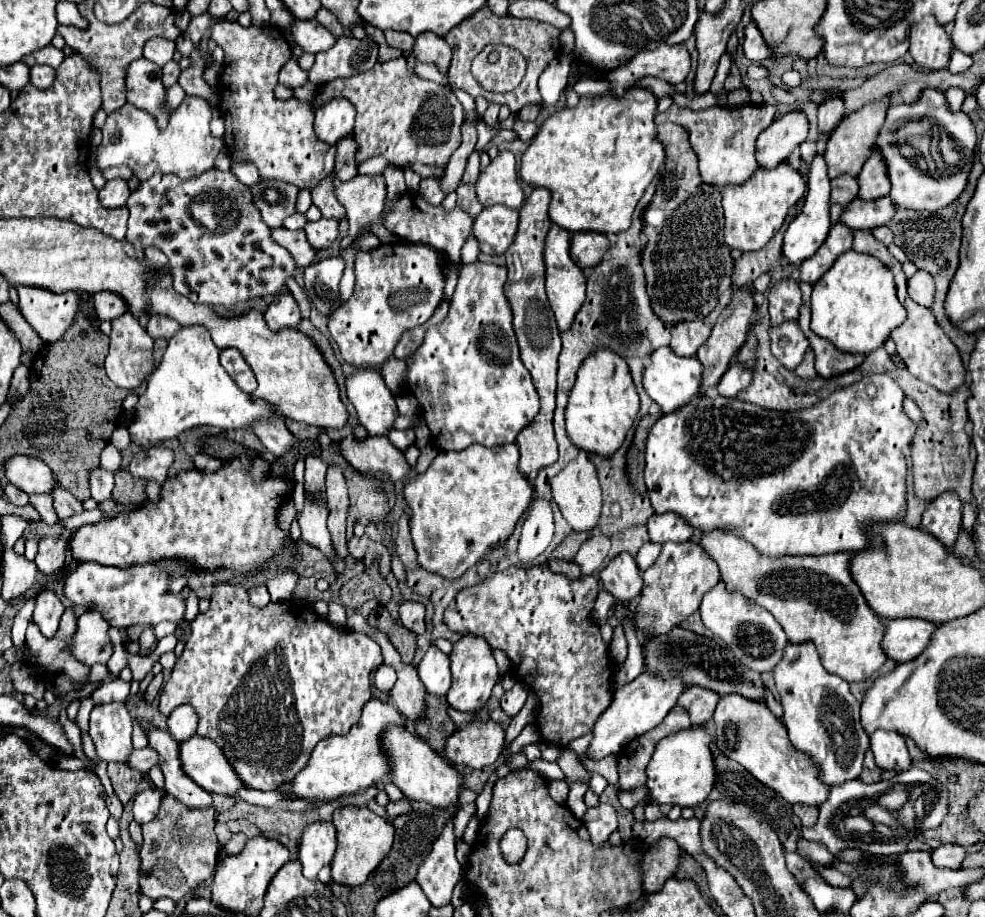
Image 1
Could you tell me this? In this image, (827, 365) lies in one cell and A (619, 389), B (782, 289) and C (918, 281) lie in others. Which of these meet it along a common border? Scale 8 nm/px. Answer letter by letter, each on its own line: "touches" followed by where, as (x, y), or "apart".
A: apart
B: touches (799, 312)
C: apart

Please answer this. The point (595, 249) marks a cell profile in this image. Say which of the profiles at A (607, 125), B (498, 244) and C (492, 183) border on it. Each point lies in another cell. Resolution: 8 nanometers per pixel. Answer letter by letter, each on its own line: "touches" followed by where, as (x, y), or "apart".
A: touches (591, 231)
B: apart
C: apart

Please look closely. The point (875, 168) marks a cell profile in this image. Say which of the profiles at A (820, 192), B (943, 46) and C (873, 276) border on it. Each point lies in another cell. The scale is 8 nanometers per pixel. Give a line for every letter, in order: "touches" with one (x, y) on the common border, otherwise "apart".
A: apart
B: apart
C: apart

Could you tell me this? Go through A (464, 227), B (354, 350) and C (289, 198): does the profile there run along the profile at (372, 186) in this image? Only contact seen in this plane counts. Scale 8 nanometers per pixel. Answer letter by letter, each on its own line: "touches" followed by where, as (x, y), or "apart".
A: touches (390, 231)
B: touches (391, 241)
C: apart

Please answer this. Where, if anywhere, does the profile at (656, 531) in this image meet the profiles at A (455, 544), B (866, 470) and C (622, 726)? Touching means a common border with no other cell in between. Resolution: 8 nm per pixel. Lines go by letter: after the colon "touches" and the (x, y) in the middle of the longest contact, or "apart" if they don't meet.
A: apart
B: touches (680, 517)
C: apart

